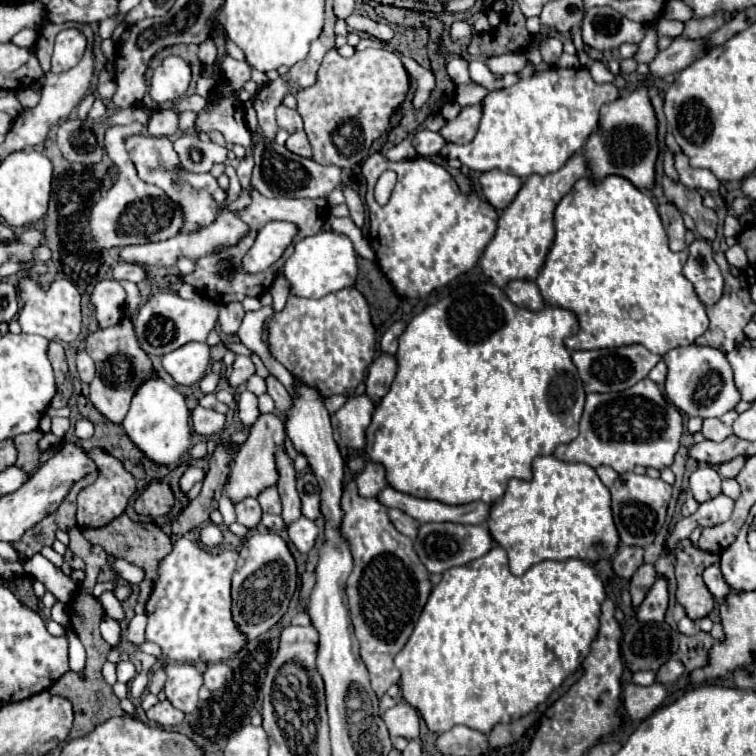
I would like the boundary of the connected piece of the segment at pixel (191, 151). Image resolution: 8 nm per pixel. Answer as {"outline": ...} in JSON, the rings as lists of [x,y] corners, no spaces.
{"outline":[[[185,132],[175,140],[175,152],[181,162],[181,170],[201,174],[209,172],[215,164],[227,160],[227,148],[203,142],[195,132]]]}

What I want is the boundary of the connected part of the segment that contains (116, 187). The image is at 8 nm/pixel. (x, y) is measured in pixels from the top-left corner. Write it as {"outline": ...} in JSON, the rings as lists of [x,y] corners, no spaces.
{"outline":[[[133,122],[127,126],[111,126],[105,134],[105,150],[119,168],[119,180],[113,184],[109,192],[101,196],[101,200],[93,206],[91,212],[91,230],[97,238],[99,248],[121,248],[127,244],[145,244],[145,242],[161,242],[173,238],[181,232],[183,226],[183,210],[173,202],[161,188],[143,182],[129,156],[125,154],[123,140],[143,130],[143,124]]]}

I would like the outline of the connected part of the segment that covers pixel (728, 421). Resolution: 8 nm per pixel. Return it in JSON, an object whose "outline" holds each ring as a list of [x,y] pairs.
{"outline":[[[729,410],[727,414],[723,414],[719,418],[707,418],[707,420],[703,420],[703,430],[701,432],[703,432],[703,436],[707,440],[721,442],[721,440],[725,440],[727,436],[733,434],[731,424],[733,424],[735,418],[737,418],[737,412],[735,410]]]}

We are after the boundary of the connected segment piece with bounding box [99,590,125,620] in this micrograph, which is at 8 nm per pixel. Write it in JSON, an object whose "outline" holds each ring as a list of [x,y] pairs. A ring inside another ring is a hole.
{"outline":[[[105,590],[101,596],[99,596],[99,602],[101,606],[105,608],[105,614],[111,616],[113,620],[121,620],[125,614],[123,614],[123,608],[121,608],[121,602],[113,596],[111,590]]]}

